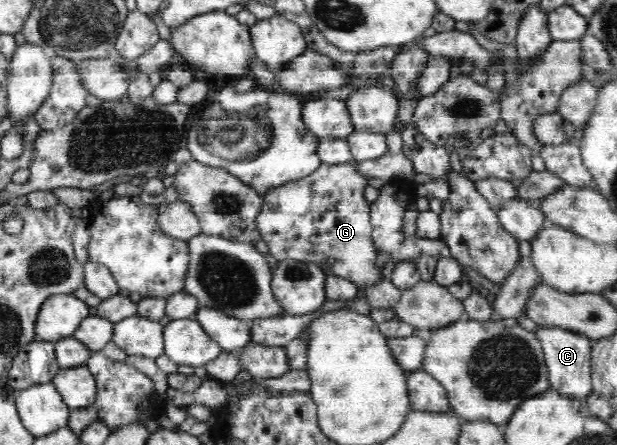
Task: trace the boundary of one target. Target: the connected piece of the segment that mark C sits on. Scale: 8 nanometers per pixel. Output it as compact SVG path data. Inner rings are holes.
M538 326L534 333L541 341L551 389L566 397L586 400L593 392L591 381L592 342L587 336L580 335L578 332L570 332L558 327Z

